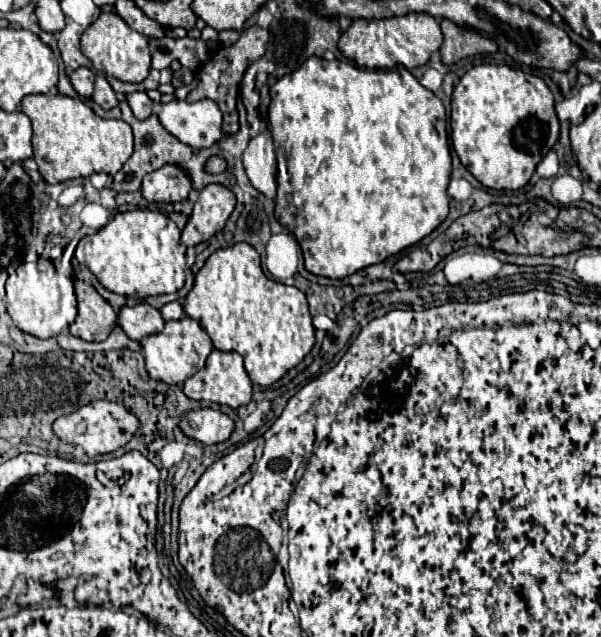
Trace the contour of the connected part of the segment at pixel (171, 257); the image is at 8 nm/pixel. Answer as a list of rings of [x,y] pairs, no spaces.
[[[150,209],[116,213],[106,227],[80,240],[74,257],[80,264],[88,265],[108,291],[126,297],[138,295],[146,299],[150,295],[176,293],[186,281],[186,257],[180,249],[180,229],[166,215]]]

